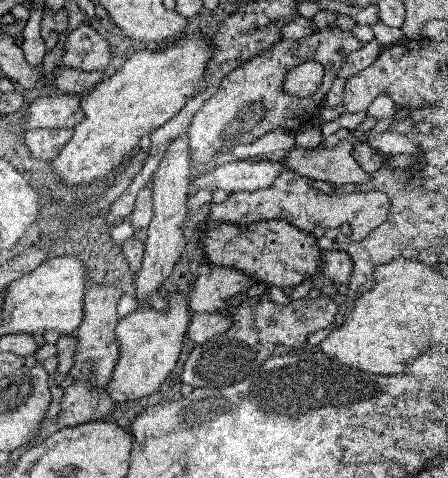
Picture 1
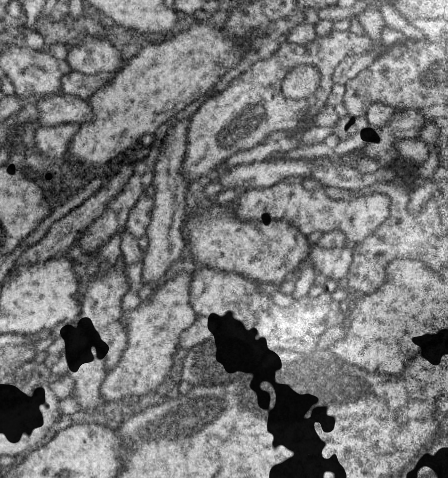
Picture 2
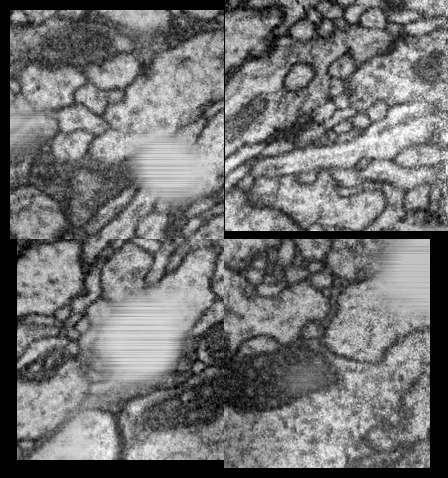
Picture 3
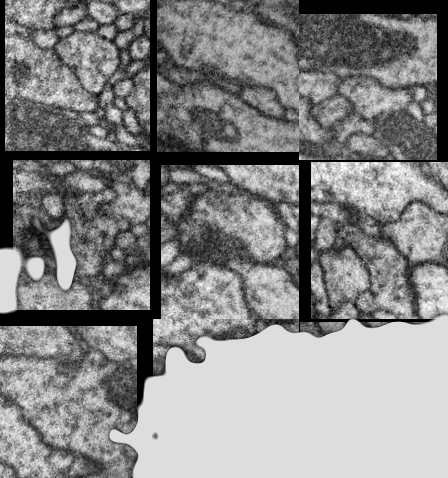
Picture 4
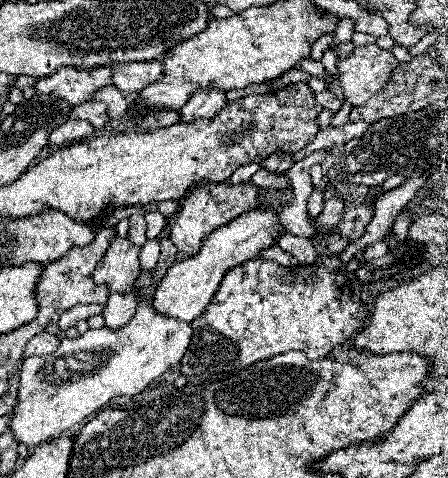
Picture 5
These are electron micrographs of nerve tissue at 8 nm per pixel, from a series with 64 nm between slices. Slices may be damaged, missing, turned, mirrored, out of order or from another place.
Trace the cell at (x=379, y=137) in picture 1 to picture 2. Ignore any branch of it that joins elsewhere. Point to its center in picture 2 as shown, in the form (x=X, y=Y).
(x=419, y=152)

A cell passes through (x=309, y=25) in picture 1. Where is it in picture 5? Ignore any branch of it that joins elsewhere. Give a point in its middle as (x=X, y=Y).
(x=309, y=65)

